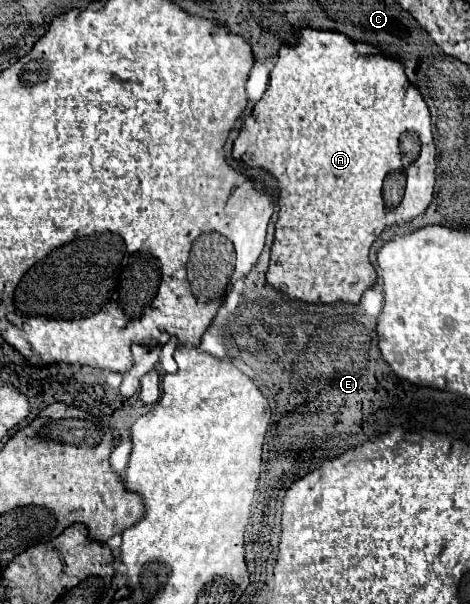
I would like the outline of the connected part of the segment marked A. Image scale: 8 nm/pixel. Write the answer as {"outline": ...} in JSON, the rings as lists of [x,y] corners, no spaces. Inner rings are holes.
{"outline":[[[312,27],[300,29],[298,45],[282,47],[270,73],[270,85],[246,117],[232,155],[236,161],[270,169],[278,179],[280,213],[266,279],[290,299],[308,303],[358,303],[362,293],[376,283],[376,271],[368,259],[376,231],[384,231],[388,225],[410,221],[420,215],[432,199],[436,181],[436,147],[430,111],[420,91],[410,85],[404,65],[382,55],[370,43],[352,41],[344,33]],[[404,131],[420,133],[422,153],[410,165],[404,199],[398,207],[386,211],[382,181],[390,169],[402,163],[400,135]]]}

